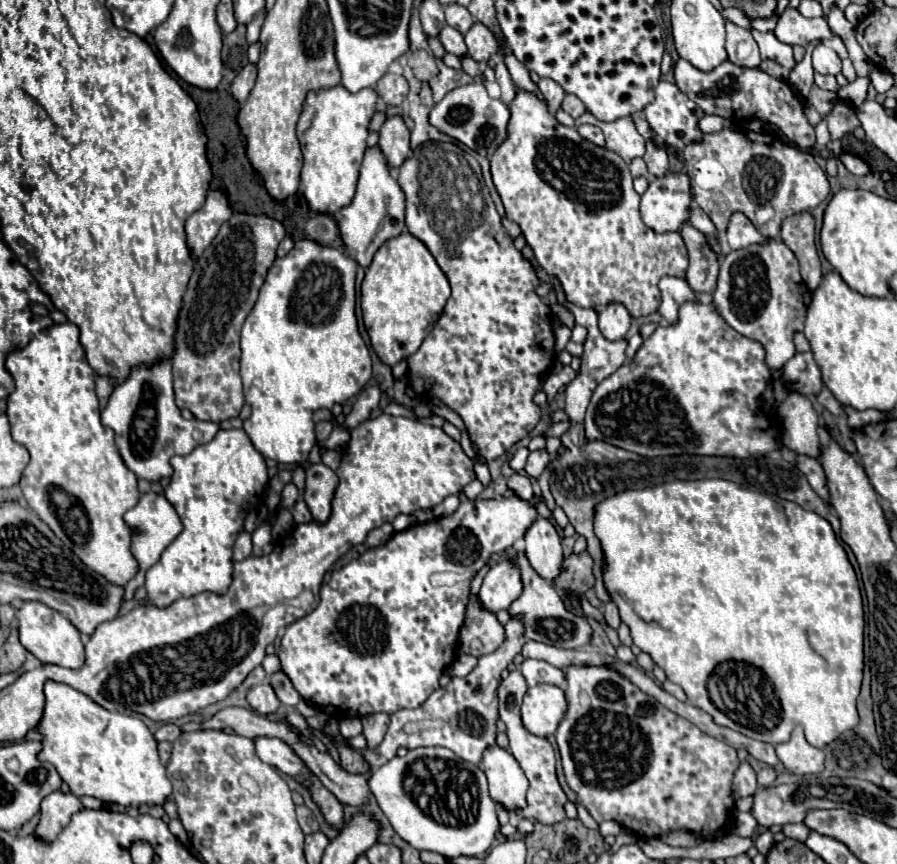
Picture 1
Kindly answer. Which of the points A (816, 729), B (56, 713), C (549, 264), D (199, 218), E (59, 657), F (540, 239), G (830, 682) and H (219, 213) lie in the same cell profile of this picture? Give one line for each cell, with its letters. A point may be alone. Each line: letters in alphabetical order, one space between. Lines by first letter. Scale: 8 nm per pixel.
A G
B
C F
D H
E

